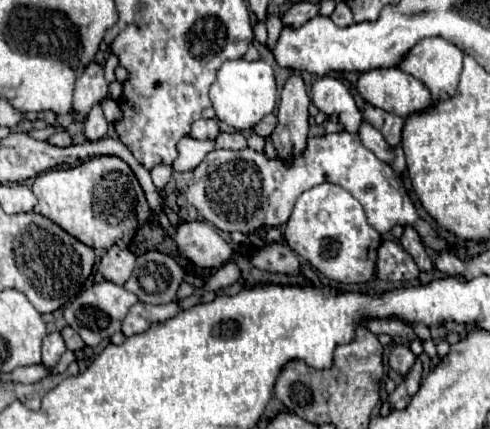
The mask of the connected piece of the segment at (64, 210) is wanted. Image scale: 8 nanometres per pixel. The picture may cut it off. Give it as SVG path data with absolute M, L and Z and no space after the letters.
M98 156L98 158L92 158L88 162L82 162L76 168L68 168L68 170L48 170L34 178L32 192L38 198L38 204L34 208L38 214L50 218L62 230L66 230L70 236L74 236L76 240L80 240L82 244L86 244L90 248L108 250L114 244L120 248L126 248L130 244L136 228L150 220L150 206L144 198L144 192L138 184L134 172L122 158L116 158L116 156Z

